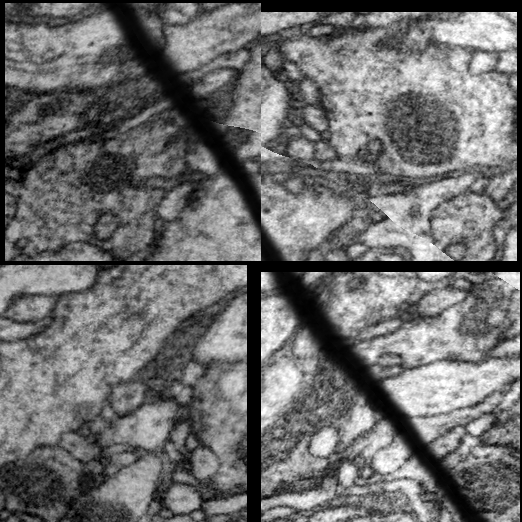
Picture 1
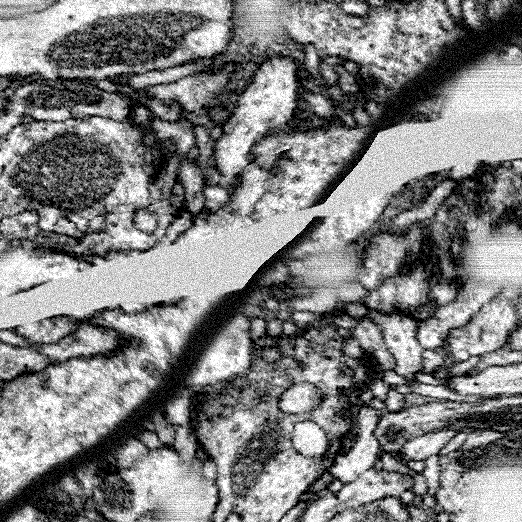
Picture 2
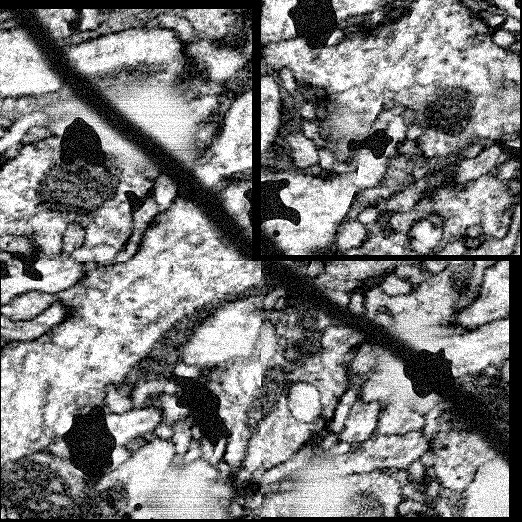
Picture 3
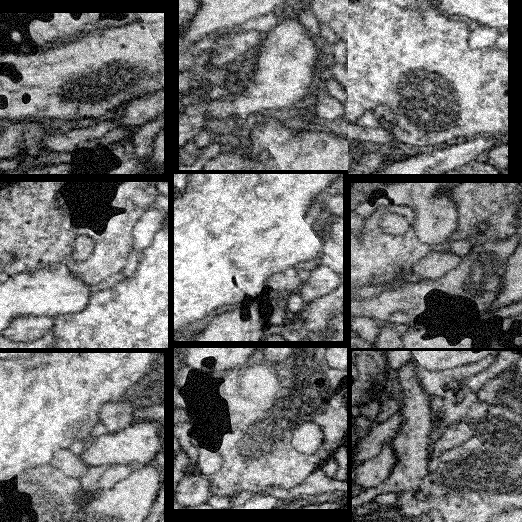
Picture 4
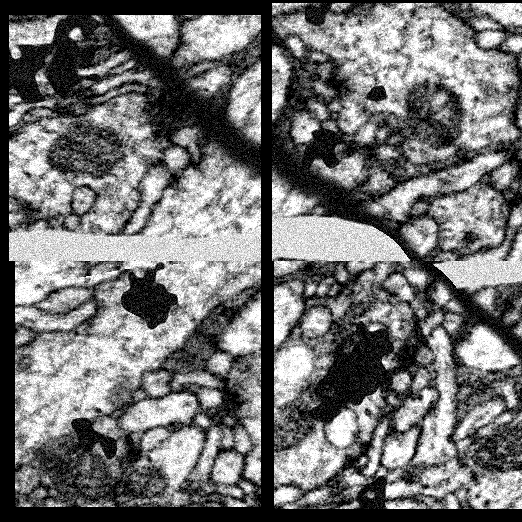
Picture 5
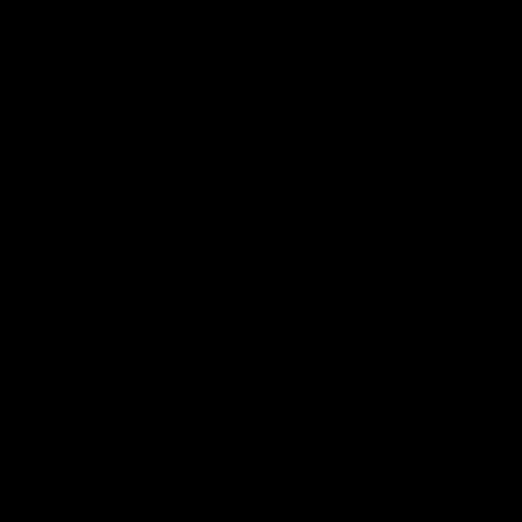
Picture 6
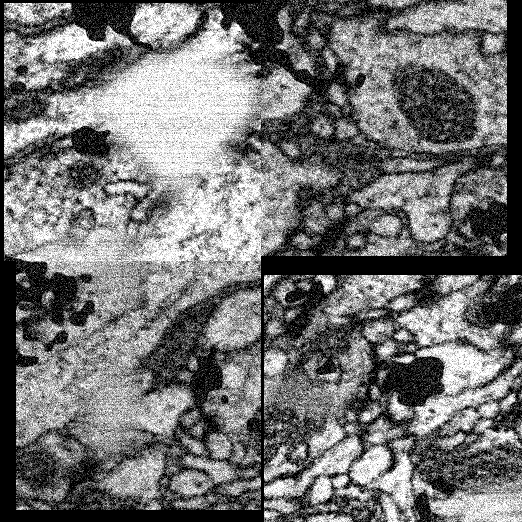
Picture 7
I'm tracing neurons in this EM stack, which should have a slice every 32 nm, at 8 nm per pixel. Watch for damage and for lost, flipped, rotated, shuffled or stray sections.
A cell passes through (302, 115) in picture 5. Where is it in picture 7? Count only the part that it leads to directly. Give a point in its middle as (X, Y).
(322, 129)

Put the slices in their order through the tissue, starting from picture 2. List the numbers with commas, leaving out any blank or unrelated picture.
2, 3, 5, 4, 1, 7

